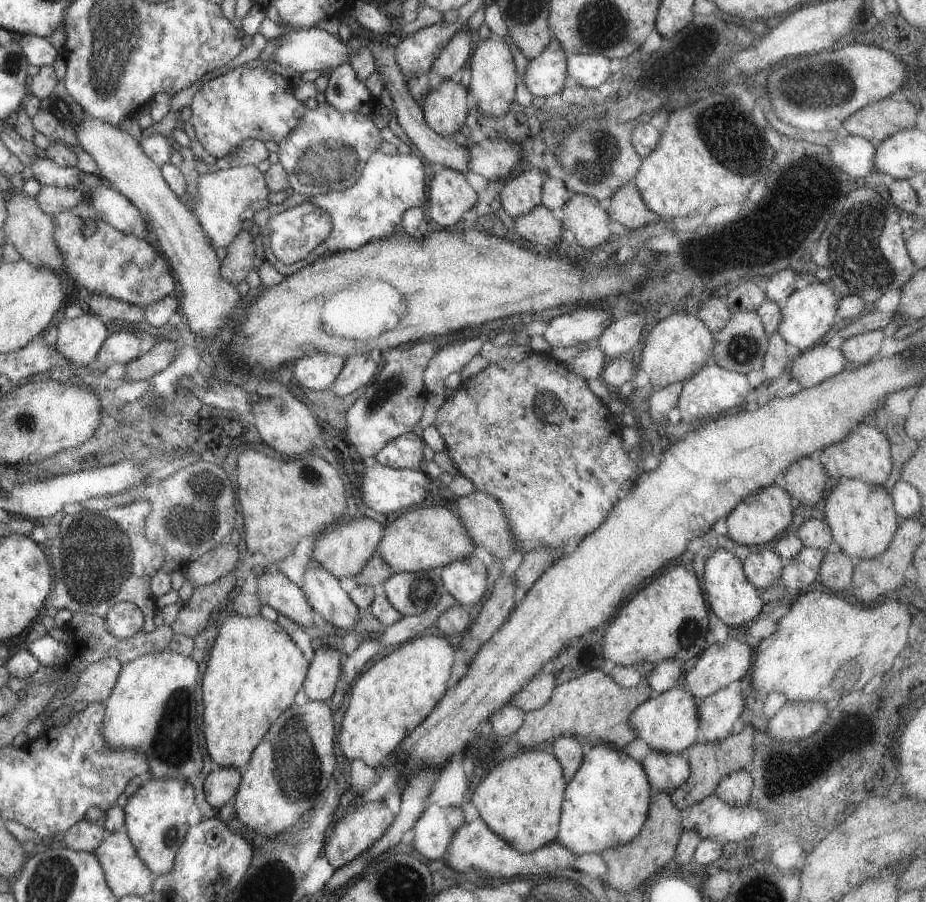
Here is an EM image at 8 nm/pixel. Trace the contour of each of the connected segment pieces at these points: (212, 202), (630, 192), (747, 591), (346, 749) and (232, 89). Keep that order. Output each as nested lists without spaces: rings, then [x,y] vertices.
[[[232,165],[227,169],[212,167],[206,174],[198,174],[196,179],[196,193],[193,197],[184,196],[183,200],[215,249],[226,247],[242,228],[247,227],[249,219],[268,205],[264,176],[256,165]]]
[[[632,181],[620,186],[610,196],[606,213],[613,222],[618,222],[628,230],[644,227],[651,214]]]
[[[715,549],[705,559],[703,574],[703,590],[707,596],[709,610],[727,626],[743,626],[749,620],[753,620],[764,605],[756,588],[748,583],[742,569],[742,562],[727,549]]]
[[[432,635],[416,636],[380,660],[375,660],[367,670],[361,672],[348,690],[349,700],[337,730],[337,746],[341,754],[349,760],[360,760],[374,769],[383,765],[401,740],[436,707],[446,687],[454,680],[455,674],[451,674],[454,660],[452,646],[442,637]]]
[[[233,67],[225,74],[204,82],[194,93],[188,104],[188,122],[194,128],[197,142],[215,159],[228,158],[245,139],[278,143],[299,124],[306,111],[304,103],[293,97],[293,88],[291,79],[281,77],[273,68]]]

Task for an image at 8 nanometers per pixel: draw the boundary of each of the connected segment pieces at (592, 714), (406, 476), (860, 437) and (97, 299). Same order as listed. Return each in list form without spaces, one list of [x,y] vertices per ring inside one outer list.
[[[599,667],[590,669],[572,680],[556,684],[549,700],[543,706],[524,713],[522,725],[509,738],[519,748],[531,749],[535,744],[555,740],[561,734],[575,734],[575,737],[593,736],[615,749],[623,748],[636,738],[626,723],[629,713],[649,697],[650,690],[645,680],[637,686],[623,688]]]
[[[363,466],[363,480],[361,480],[361,490],[363,490],[363,504],[369,510],[381,512],[387,516],[393,516],[401,510],[407,510],[419,506],[420,502],[427,496],[427,482],[429,476],[420,467],[417,469],[396,469],[381,466]]]
[[[861,422],[839,443],[824,448],[818,454],[818,461],[827,477],[860,479],[870,485],[882,485],[892,467],[888,444],[881,431]]]
[[[92,294],[91,298],[89,298],[89,302],[87,302],[87,305],[83,306],[87,311],[98,315],[106,321],[125,320],[128,323],[133,323],[144,320],[144,316],[142,315],[144,309],[143,307],[130,305],[102,296]]]

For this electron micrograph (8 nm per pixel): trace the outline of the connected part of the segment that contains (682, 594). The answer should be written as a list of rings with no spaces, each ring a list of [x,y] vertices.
[[[671,565],[633,598],[629,598],[605,628],[601,641],[603,658],[615,665],[648,662],[656,665],[665,659],[697,657],[704,649],[707,608],[695,573],[686,566]]]

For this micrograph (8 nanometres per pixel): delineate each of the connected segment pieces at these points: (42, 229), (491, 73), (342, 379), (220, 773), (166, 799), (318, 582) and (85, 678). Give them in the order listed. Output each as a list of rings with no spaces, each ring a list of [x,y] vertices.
[[[13,191],[6,196],[6,217],[4,218],[2,231],[5,242],[11,244],[18,252],[21,259],[36,267],[47,267],[57,274],[60,278],[66,278],[62,256],[57,250],[53,238],[52,216],[44,213],[35,202],[32,196],[26,195],[23,191]]]
[[[495,36],[480,39],[477,46],[469,54],[470,80],[468,88],[473,91],[476,100],[476,108],[489,117],[499,117],[508,111],[514,93],[514,87],[518,79],[513,65],[511,53],[506,44]]]
[[[370,353],[349,355],[345,358],[343,368],[330,384],[330,390],[336,397],[344,397],[353,390],[365,386],[377,370],[377,355]]]
[[[233,767],[213,768],[202,785],[209,806],[219,808],[235,794],[240,781],[239,769]]]
[[[147,777],[127,799],[123,808],[111,805],[103,814],[105,834],[124,827],[141,862],[159,876],[172,867],[172,862],[187,830],[186,814],[193,802],[193,787],[187,780]]]
[[[310,557],[304,570],[301,588],[309,606],[331,626],[355,632],[360,616],[348,594],[339,587],[339,579],[331,576]]]
[[[111,657],[89,663],[77,676],[75,685],[61,704],[103,702],[109,696],[120,668],[120,662]]]

